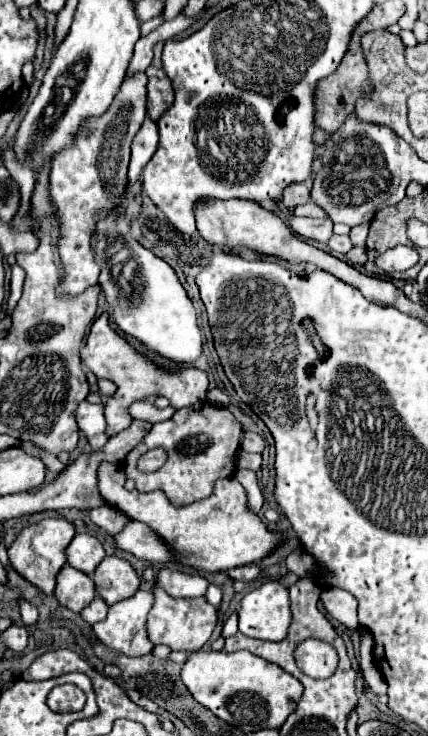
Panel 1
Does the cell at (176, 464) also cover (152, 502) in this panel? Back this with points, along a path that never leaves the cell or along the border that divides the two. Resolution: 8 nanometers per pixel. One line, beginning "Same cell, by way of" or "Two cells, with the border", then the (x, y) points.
Two cells, with the border (136, 489), (141, 493), (161, 490), (165, 492), (168, 500), (173, 505), (187, 506), (211, 496), (218, 480), (233, 477)

